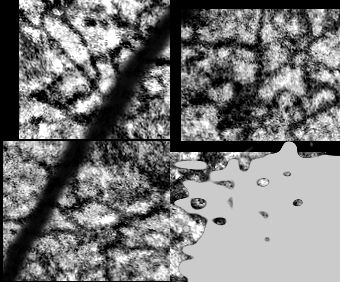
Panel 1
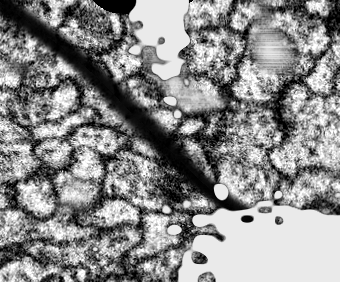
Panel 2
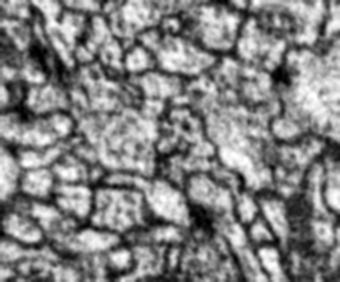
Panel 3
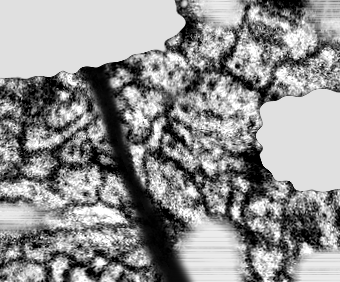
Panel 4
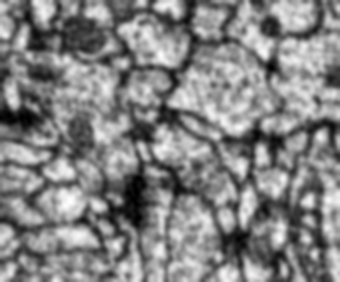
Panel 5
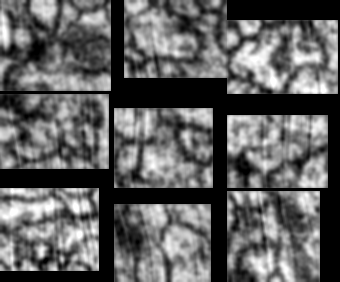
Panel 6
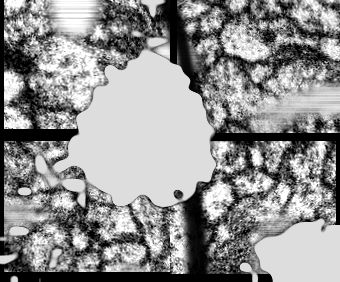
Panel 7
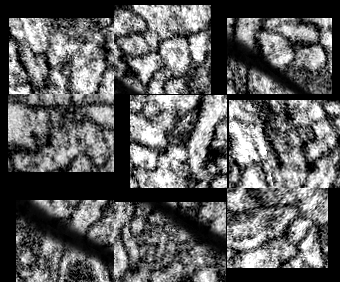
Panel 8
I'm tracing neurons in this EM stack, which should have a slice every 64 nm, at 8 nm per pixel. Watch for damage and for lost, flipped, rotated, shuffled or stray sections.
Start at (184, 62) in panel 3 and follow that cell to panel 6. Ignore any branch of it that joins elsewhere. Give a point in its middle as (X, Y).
(162, 34)

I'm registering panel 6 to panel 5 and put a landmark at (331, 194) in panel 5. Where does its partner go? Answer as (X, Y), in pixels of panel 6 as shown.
(315, 215)

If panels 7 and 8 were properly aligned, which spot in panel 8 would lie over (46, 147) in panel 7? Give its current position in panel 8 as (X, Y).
(254, 234)

